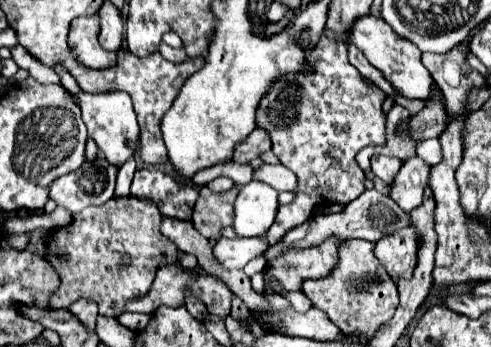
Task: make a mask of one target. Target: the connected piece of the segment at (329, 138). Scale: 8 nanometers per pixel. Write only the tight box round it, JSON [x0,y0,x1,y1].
[255,32,387,244]

